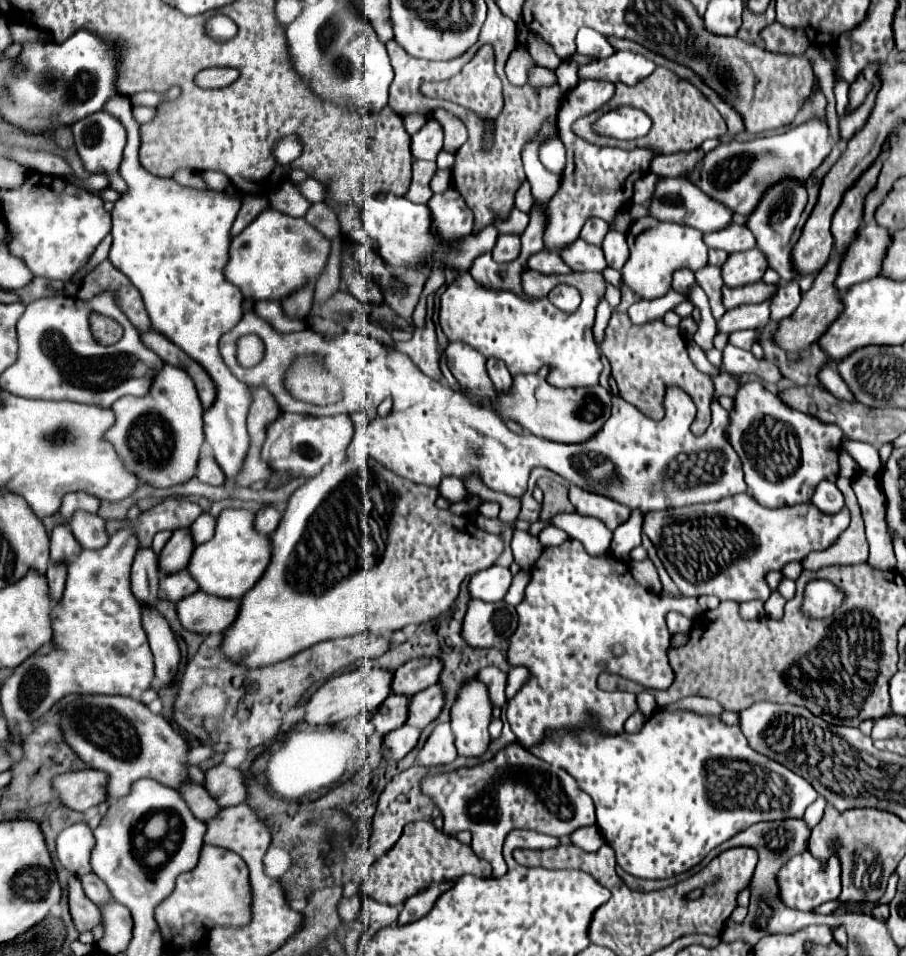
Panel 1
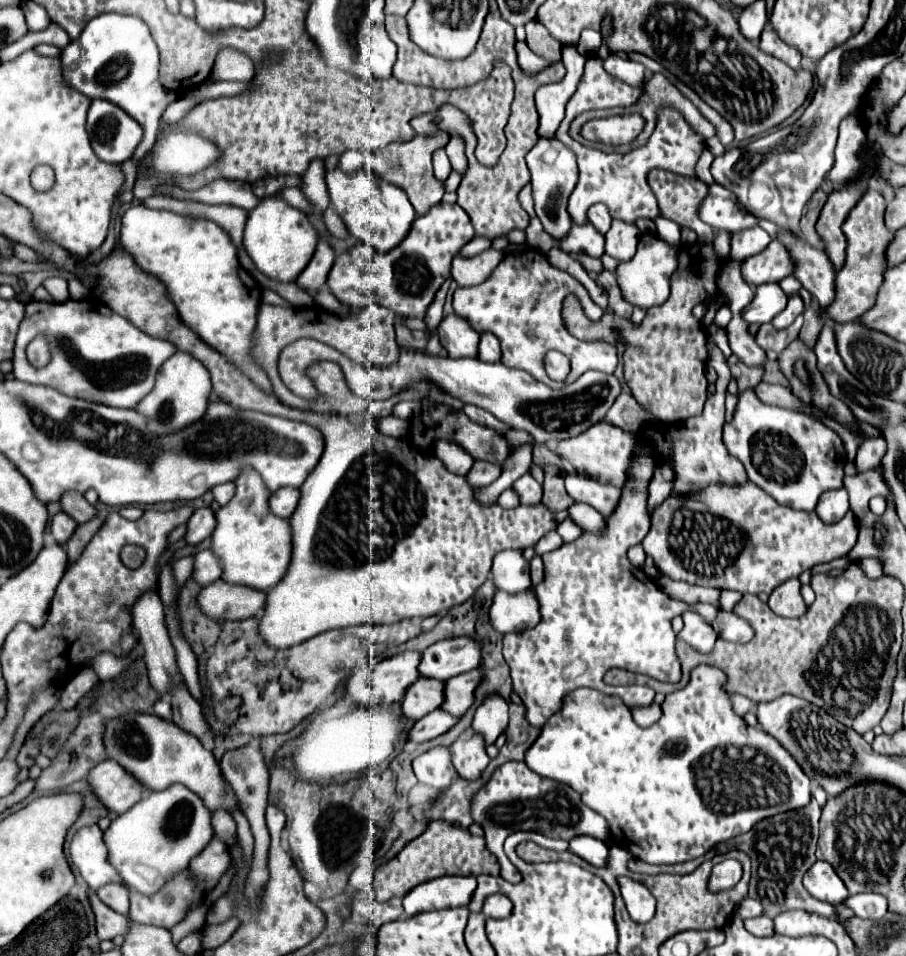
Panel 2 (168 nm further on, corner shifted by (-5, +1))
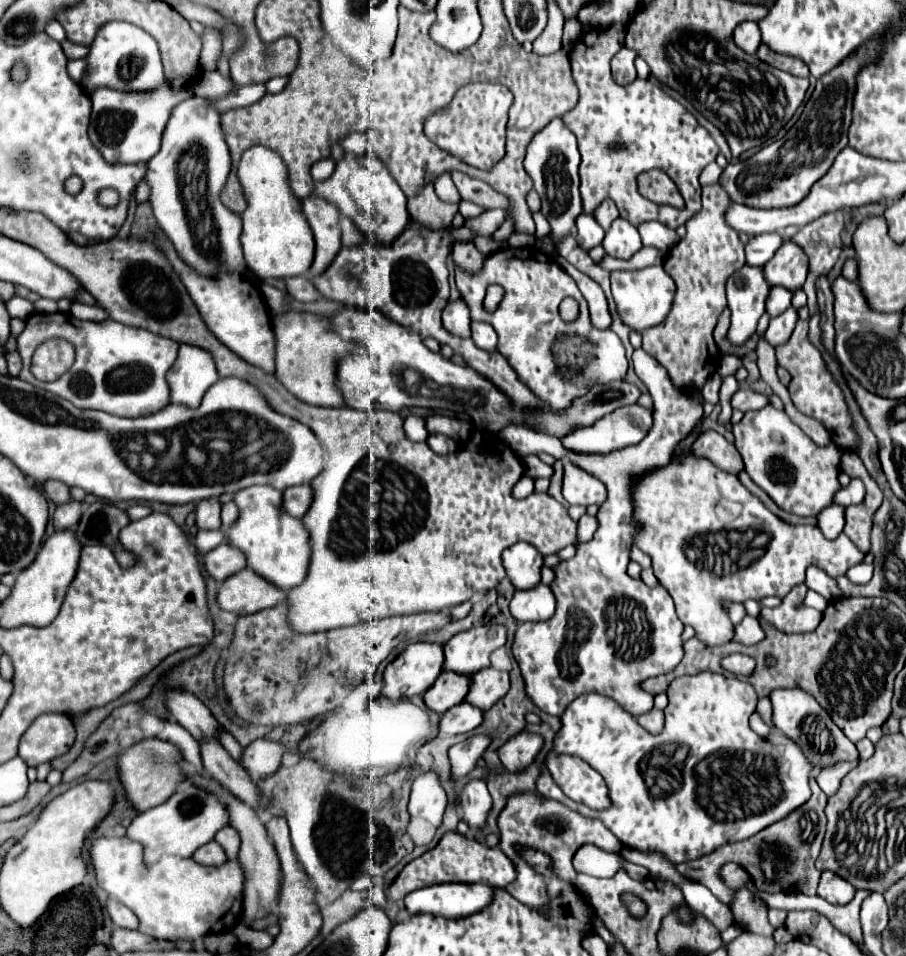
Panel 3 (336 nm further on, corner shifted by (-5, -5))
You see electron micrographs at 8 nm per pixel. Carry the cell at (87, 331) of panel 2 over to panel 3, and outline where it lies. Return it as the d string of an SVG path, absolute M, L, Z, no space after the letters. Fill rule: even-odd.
M34 312L26 318L26 328L18 336L18 350L22 356L22 372L20 380L30 382L38 388L44 388L68 402L72 402L76 408L92 408L92 410L102 410L114 416L148 416L168 404L168 384L166 384L166 372L174 364L178 356L178 342L172 342L170 338L160 338L148 330L142 328L132 328L126 324L120 324L116 320L102 320L102 322L90 322L90 320L78 320L70 316L68 312L54 312L54 314L42 314ZM48 338L66 338L76 346L76 362L68 372L64 372L58 380L54 382L40 382L30 374L30 358L32 352L36 350L38 344L42 344Z

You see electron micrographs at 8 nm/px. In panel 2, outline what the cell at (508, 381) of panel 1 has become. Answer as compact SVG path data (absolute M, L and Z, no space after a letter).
M492 332L480 334L478 358L484 362L500 362L500 340L496 336L492 336Z

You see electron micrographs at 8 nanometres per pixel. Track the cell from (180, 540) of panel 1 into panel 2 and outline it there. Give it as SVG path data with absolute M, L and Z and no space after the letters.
M198 508L192 518L188 520L188 532L186 532L186 542L190 546L200 544L204 538L208 538L216 528L216 516L212 508Z

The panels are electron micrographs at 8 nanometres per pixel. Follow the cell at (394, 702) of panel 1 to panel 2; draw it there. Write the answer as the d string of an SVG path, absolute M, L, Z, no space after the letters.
M420 678L412 684L412 688L406 690L402 710L406 718L420 720L428 712L440 708L444 702L444 684L442 680L432 680L432 678Z

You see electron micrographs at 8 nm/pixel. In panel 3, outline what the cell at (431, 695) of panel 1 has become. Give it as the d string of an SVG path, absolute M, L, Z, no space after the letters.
M484 668L470 676L470 690L464 698L464 702L470 702L472 706L480 710L492 708L492 704L498 702L508 692L510 678L508 672L500 672L496 668Z

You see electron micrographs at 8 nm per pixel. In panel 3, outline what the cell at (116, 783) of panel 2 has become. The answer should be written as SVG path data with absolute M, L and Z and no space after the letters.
M142 740L118 756L118 778L124 786L126 800L136 812L154 808L174 794L176 786L186 778L180 760L180 752L162 740Z

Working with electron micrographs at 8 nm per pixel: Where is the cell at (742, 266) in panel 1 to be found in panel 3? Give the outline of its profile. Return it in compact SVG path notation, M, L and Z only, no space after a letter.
M794 240L782 242L772 260L762 268L764 278L770 286L784 286L788 290L802 288L808 274L808 258Z

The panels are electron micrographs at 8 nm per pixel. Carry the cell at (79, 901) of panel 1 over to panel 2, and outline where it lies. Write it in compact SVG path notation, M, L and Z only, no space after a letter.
M90 892L90 902L92 902L92 910L96 914L96 930L98 930L100 940L114 940L116 936L128 934L128 928L132 926L128 916L122 916L118 912L110 910L104 902L100 902L96 892Z

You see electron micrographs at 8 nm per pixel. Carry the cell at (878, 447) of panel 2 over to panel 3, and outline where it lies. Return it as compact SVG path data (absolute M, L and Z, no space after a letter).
M852 478L846 488L836 492L836 498L834 498L834 502L842 504L842 506L860 504L862 500L864 500L864 484L862 484L860 478Z

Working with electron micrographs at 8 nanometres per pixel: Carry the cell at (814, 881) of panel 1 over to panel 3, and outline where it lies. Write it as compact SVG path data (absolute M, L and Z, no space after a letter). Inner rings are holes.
M822 872L818 884L818 896L826 898L832 904L848 904L854 898L854 886L832 872ZM822 886L826 886L828 890L824 890Z

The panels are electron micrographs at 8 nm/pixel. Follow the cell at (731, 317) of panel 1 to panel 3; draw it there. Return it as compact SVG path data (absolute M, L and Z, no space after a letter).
M772 286L770 294L768 294L768 300L766 300L766 312L770 314L770 318L776 318L784 310L788 310L790 308L790 298L792 298L792 292L788 288Z

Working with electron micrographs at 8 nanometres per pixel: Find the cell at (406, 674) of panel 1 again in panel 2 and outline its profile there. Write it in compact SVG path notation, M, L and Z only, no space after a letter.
M468 636L440 640L422 652L420 674L426 678L448 680L480 666L480 644Z

